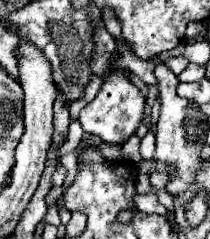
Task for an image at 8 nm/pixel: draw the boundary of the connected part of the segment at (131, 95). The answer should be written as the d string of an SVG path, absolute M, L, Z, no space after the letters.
M114 71L112 77L108 77L108 81L102 83L98 95L80 111L78 121L84 133L96 135L108 145L122 145L138 129L144 117L144 103L146 99L140 93L140 89L126 75L120 75L120 71Z

